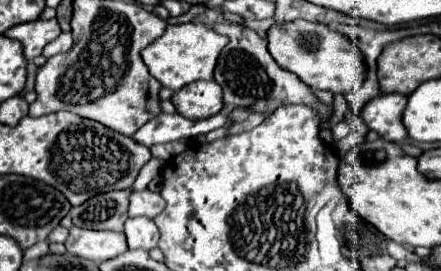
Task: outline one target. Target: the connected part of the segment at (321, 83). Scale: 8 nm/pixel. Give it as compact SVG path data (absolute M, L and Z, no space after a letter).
M287 22L275 24L267 32L269 54L275 62L293 74L297 74L311 90L329 90L333 94L347 94L365 82L365 60L361 52L343 34L317 22Z

